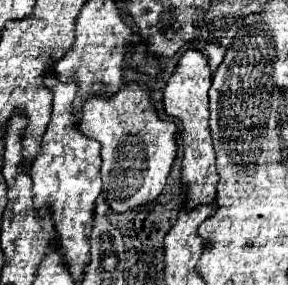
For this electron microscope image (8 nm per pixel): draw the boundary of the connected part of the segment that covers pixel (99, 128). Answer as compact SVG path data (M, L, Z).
M123 84L111 96L91 94L83 104L79 126L101 144L103 196L115 212L149 204L161 194L177 154L177 126L157 116L147 84Z

